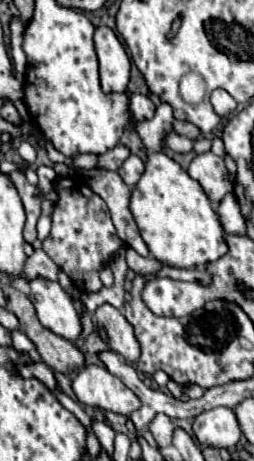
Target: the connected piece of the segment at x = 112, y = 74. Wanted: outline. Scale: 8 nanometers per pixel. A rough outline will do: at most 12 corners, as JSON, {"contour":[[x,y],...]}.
{"contour":[[109,26],[95,28],[103,92],[127,92],[129,56]]}

